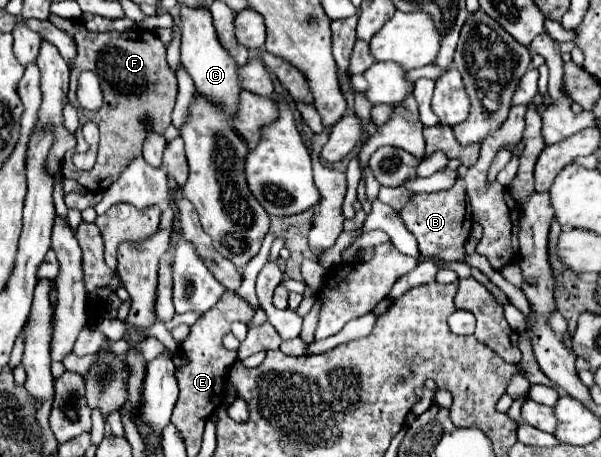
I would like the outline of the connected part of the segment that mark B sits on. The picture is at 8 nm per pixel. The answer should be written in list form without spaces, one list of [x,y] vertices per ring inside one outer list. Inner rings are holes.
[[[457,181],[451,189],[445,189],[445,191],[413,195],[413,199],[401,209],[399,215],[405,221],[407,229],[417,237],[421,259],[441,257],[445,261],[463,261],[465,257],[463,245],[471,231],[465,181]]]

